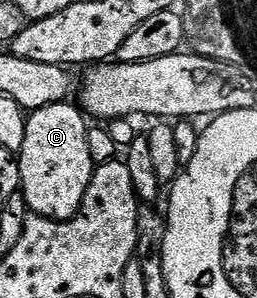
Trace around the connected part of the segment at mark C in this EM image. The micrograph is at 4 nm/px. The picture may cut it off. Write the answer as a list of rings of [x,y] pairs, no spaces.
[[[72,102],[52,103],[32,112],[27,118],[27,137],[23,137],[23,149],[19,152],[21,169],[20,192],[25,196],[25,204],[30,212],[42,215],[44,219],[71,219],[81,207],[83,197],[87,193],[87,185],[91,181],[95,164],[91,157],[91,149],[87,149],[87,137],[90,124],[80,106]]]

